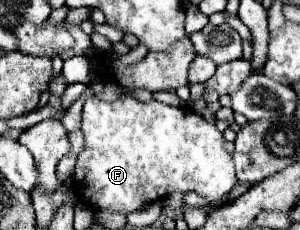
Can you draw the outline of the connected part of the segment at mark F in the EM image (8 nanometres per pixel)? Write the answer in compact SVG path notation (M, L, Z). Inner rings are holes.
M90 96L86 98L82 110L82 132L84 150L78 154L74 186L82 196L80 200L94 206L96 212L110 210L128 214L142 208L144 204L158 202L176 190L192 190L210 202L222 202L238 182L234 172L234 160L232 154L226 150L226 140L222 132L188 108L174 108L156 100L144 104L130 96L120 96L114 102L104 102L96 96Z

